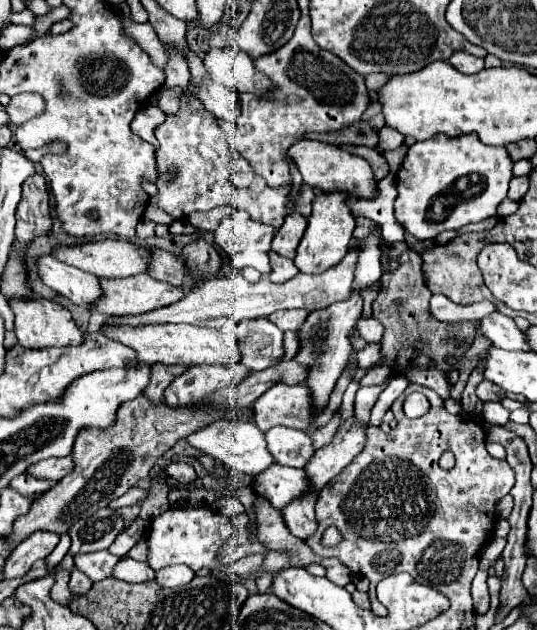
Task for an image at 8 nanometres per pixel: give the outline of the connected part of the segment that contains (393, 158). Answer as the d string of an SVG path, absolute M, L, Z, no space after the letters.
M402 145L402 147L394 149L394 151L384 151L384 157L386 157L388 165L390 165L390 173L392 175L398 173L398 167L402 165L402 161L406 157L406 151L408 151L408 145Z

